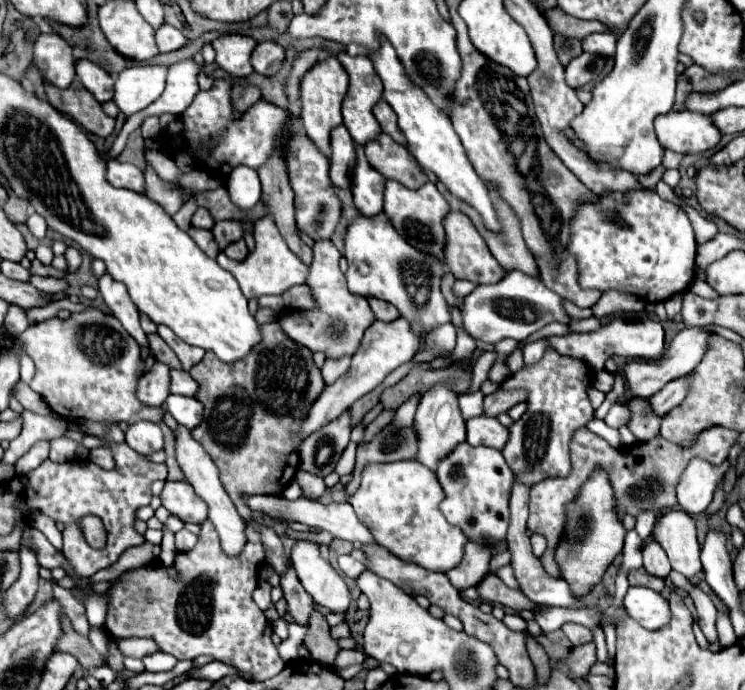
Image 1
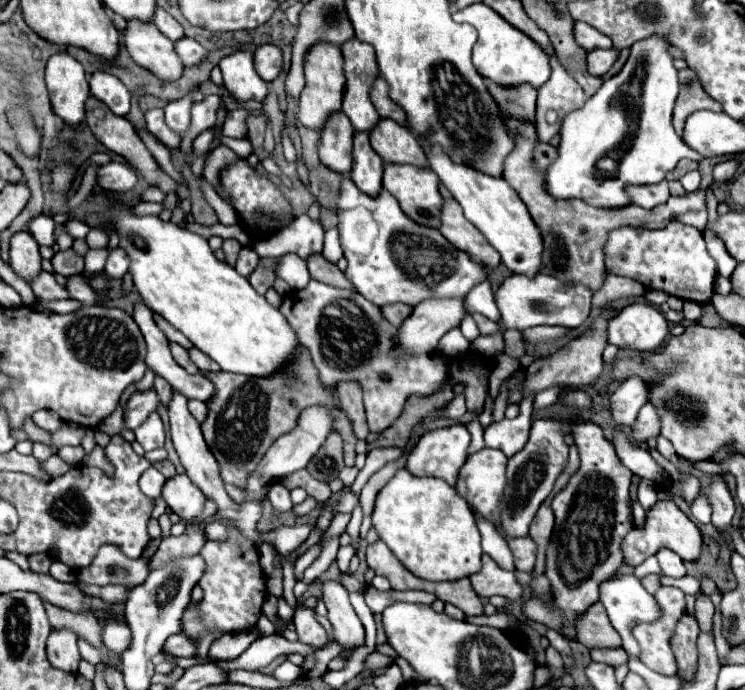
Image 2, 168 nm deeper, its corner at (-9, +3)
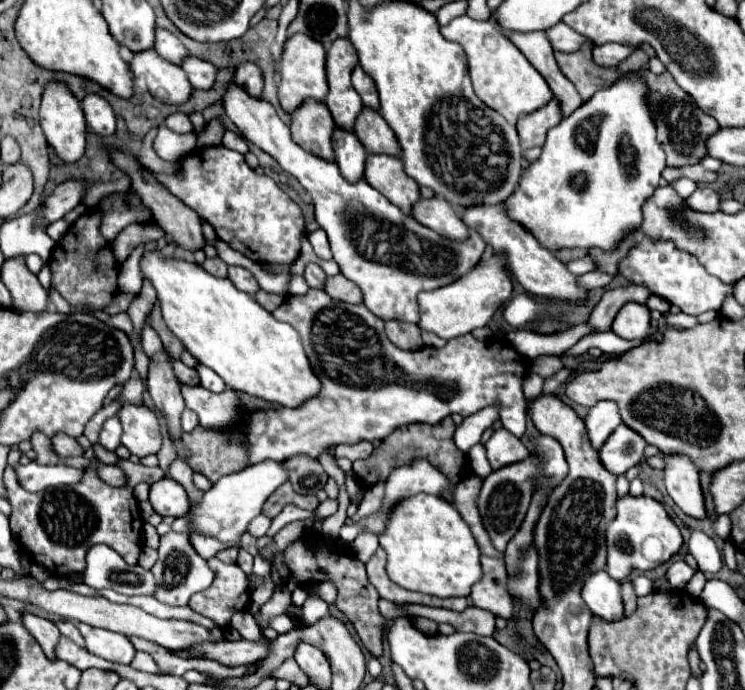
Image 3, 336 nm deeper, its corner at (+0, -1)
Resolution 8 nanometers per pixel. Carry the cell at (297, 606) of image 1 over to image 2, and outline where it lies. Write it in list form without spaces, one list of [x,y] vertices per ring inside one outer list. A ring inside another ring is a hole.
[[[297,606],[295,610],[295,618],[293,618],[293,624],[295,624],[295,630],[297,630],[297,636],[299,636],[299,642],[315,648],[315,650],[321,650],[327,646],[327,632],[325,628],[315,620],[315,610],[311,608],[305,608],[305,606]]]

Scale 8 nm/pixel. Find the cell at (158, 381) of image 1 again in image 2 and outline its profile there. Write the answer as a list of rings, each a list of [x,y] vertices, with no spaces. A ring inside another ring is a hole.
[[[149,390],[143,394],[133,394],[123,412],[125,428],[135,430],[151,412],[157,410],[157,404],[159,404],[159,398],[157,398],[155,390]]]

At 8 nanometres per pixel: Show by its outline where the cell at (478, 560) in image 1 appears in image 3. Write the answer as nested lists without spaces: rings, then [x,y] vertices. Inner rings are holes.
[[[482,556],[480,564],[482,564],[482,580],[472,586],[470,592],[472,604],[510,620],[514,614],[514,598],[508,592],[508,574],[504,562],[498,558]]]

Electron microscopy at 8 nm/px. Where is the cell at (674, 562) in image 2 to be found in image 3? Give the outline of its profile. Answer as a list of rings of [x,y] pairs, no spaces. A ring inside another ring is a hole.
[[[678,560],[678,562],[674,562],[668,570],[666,570],[666,578],[668,578],[668,582],[672,584],[672,588],[684,588],[686,586],[686,582],[692,578],[692,574],[694,574],[694,570],[684,562],[684,560]]]

